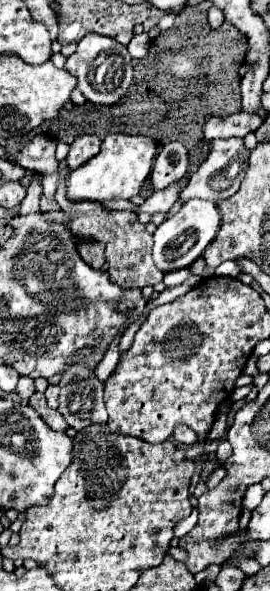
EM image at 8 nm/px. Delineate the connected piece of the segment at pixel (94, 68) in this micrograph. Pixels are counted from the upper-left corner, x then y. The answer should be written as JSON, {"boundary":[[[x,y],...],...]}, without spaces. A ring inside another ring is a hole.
{"boundary":[[[100,34],[84,36],[78,42],[76,52],[66,60],[64,68],[78,78],[78,90],[94,104],[116,104],[132,82],[132,58],[126,46]]]}

